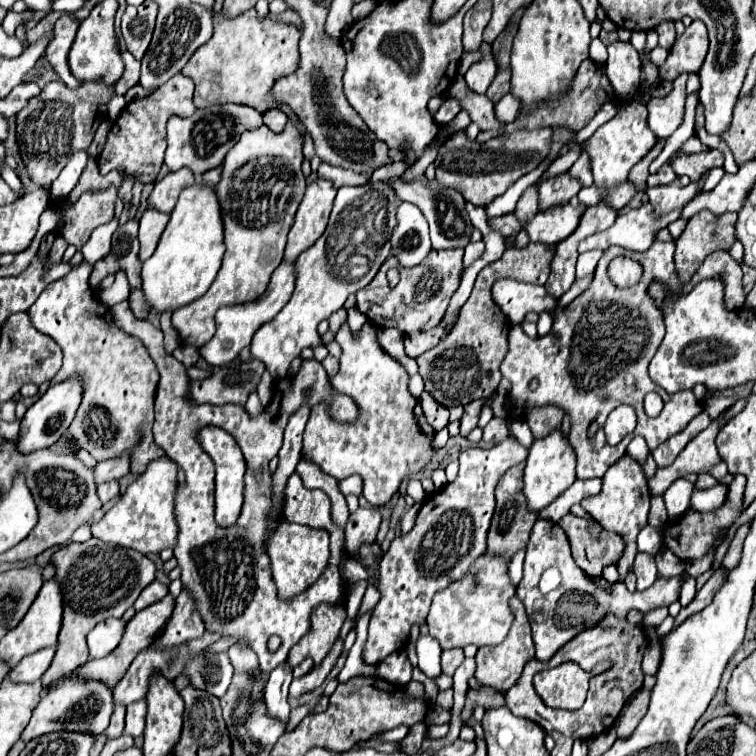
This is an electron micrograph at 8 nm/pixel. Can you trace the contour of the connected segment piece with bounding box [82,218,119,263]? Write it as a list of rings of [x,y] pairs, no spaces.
[[[116,218],[110,223],[101,225],[94,229],[94,233],[90,235],[88,243],[82,247],[84,253],[84,261],[88,263],[96,263],[98,259],[102,259],[104,255],[111,253],[111,239],[119,223]]]

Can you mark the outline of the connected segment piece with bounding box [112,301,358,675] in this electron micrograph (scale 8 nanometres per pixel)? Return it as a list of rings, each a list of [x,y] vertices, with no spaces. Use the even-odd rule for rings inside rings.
[[[120,301],[112,307],[114,323],[126,331],[128,335],[138,337],[144,347],[148,349],[150,357],[154,359],[160,371],[160,383],[156,393],[156,421],[154,421],[154,441],[166,451],[166,455],[176,461],[184,473],[186,483],[180,485],[176,495],[176,519],[180,525],[178,545],[174,549],[174,557],[178,559],[178,567],[182,569],[182,587],[190,593],[204,619],[206,631],[218,633],[222,637],[236,637],[238,643],[250,647],[260,661],[262,671],[268,675],[274,667],[286,661],[288,651],[308,633],[310,617],[316,607],[330,605],[336,607],[344,595],[344,581],[340,577],[338,565],[344,553],[344,531],[332,523],[330,519],[330,499],[322,489],[306,489],[300,475],[294,472],[288,479],[286,495],[284,495],[284,517],[288,521],[304,523],[310,527],[324,527],[330,531],[330,565],[324,575],[304,593],[296,595],[290,601],[282,601],[276,595],[276,585],[270,571],[270,559],[266,553],[266,515],[270,511],[270,471],[268,461],[278,453],[282,445],[282,433],[296,409],[305,403],[312,407],[324,401],[329,407],[329,414],[337,422],[352,422],[358,417],[358,407],[354,399],[332,391],[332,383],[328,383],[328,373],[324,371],[322,363],[310,359],[304,361],[298,375],[280,379],[278,387],[264,409],[264,413],[252,419],[244,407],[226,405],[226,407],[212,407],[212,403],[194,405],[188,399],[188,385],[190,379],[186,375],[186,367],[168,355],[162,347],[162,331],[156,329],[152,323],[138,319],[128,301]],[[306,389],[312,389],[310,397],[304,395]],[[200,421],[224,421],[224,429],[242,443],[242,453],[246,459],[246,489],[244,489],[244,505],[240,519],[232,527],[220,527],[214,521],[214,463],[206,455],[206,451],[196,441],[196,431]],[[270,635],[278,635],[282,645],[278,653],[268,653],[266,639]]]

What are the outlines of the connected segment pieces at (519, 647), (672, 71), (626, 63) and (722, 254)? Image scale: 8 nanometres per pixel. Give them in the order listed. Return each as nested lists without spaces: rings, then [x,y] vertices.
[[[512,595],[510,599],[510,607],[512,607],[512,613],[514,613],[514,621],[512,621],[512,627],[510,627],[510,633],[508,637],[500,643],[500,645],[494,645],[494,647],[480,647],[478,653],[476,653],[476,679],[486,685],[486,687],[492,687],[492,689],[500,689],[500,691],[506,691],[510,689],[522,669],[524,669],[524,663],[530,661],[534,657],[534,643],[532,643],[532,629],[530,629],[530,623],[528,623],[528,615],[524,611],[524,605],[522,601],[518,599],[518,595]]]
[[[692,21],[690,27],[670,49],[666,63],[660,67],[662,79],[676,79],[680,73],[698,71],[708,53],[708,31],[704,23]]]
[[[616,41],[608,45],[606,73],[622,101],[628,101],[640,87],[640,57],[632,43]]]
[[[714,251],[712,255],[708,255],[690,283],[696,285],[702,279],[712,277],[722,279],[724,283],[724,304],[728,310],[738,309],[744,305],[746,294],[742,291],[742,269],[740,263],[730,257],[728,251]]]

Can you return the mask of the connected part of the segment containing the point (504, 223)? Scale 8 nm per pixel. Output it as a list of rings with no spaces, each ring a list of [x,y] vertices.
[[[500,215],[500,217],[496,217],[496,219],[490,217],[488,223],[492,223],[492,229],[494,229],[494,231],[500,231],[504,237],[518,233],[520,227],[522,227],[514,215]]]

